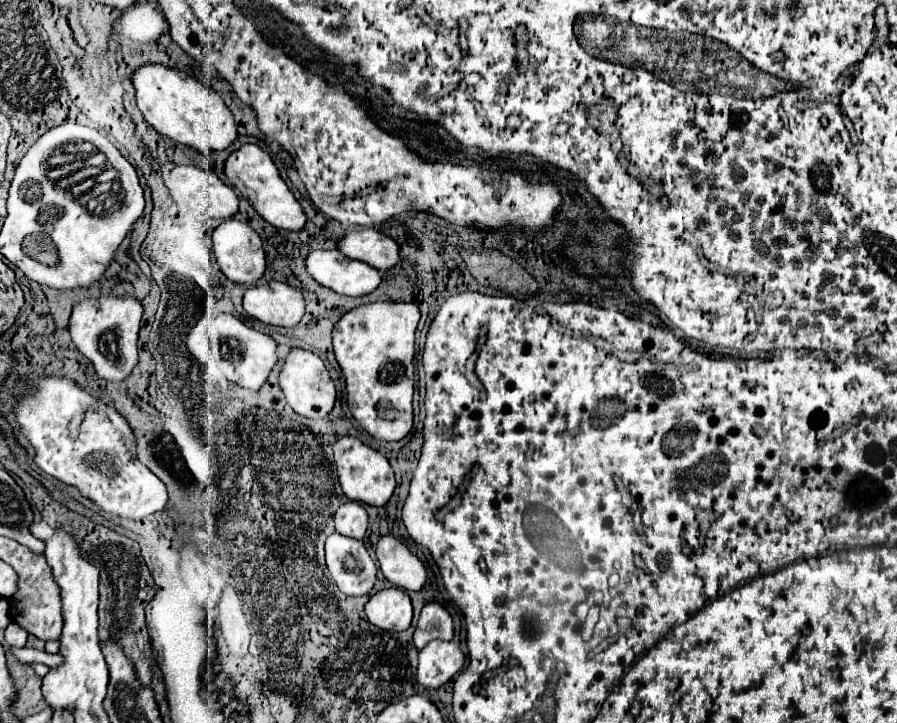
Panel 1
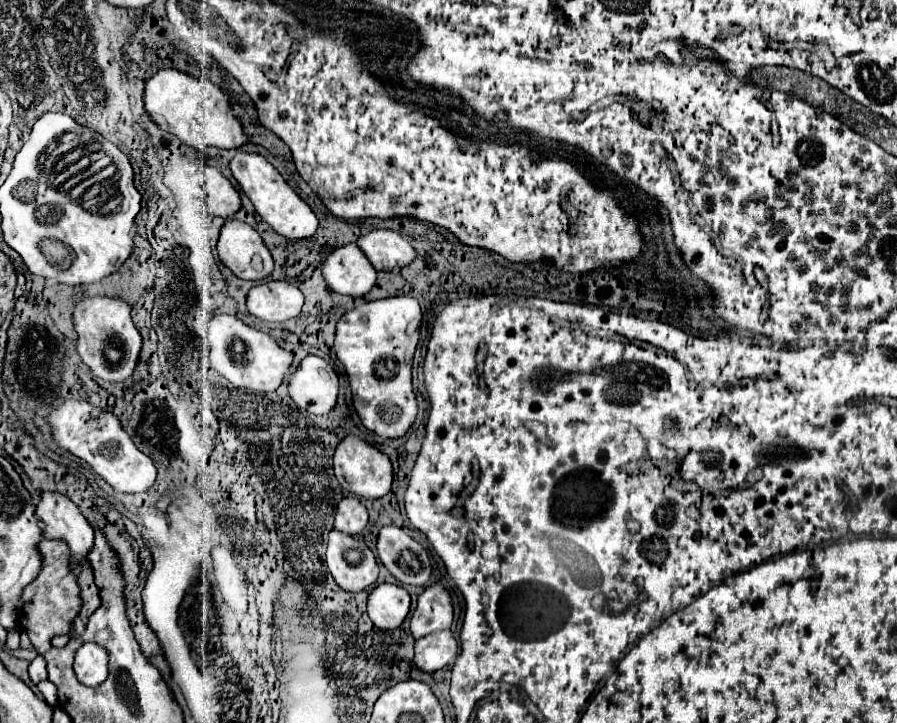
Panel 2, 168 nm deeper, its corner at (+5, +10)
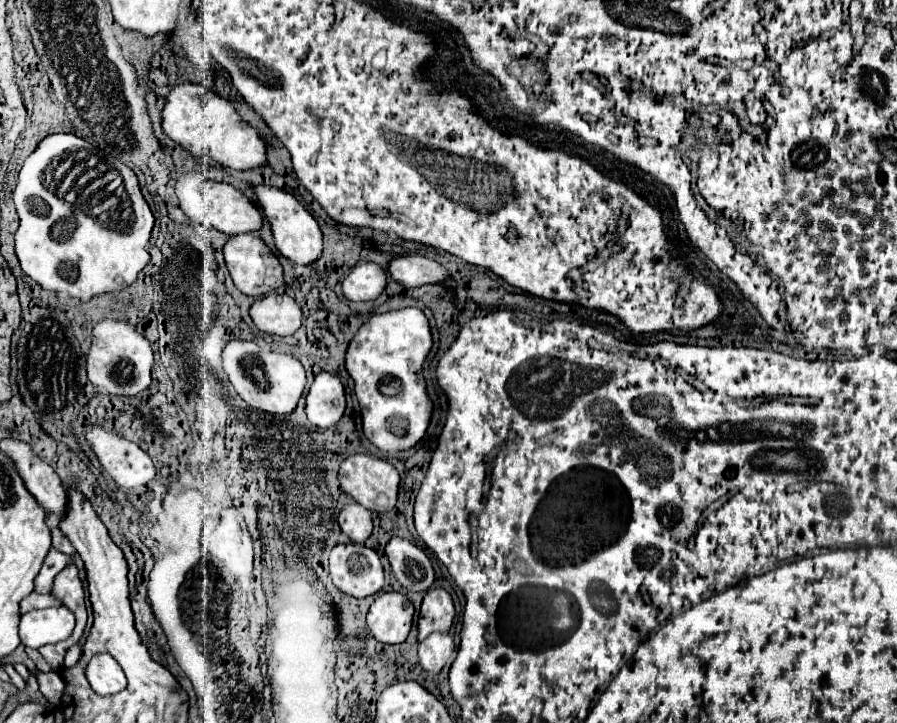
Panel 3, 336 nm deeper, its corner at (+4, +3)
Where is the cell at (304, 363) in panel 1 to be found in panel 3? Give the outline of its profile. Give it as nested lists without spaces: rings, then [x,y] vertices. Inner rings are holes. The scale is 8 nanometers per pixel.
[[[318,373],[308,395],[306,413],[316,427],[332,427],[340,421],[346,409],[346,395],[340,379],[330,373]]]

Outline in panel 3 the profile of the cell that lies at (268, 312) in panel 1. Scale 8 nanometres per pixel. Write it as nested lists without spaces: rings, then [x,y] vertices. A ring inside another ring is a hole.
[[[270,293],[258,299],[250,307],[250,317],[260,331],[280,337],[294,335],[302,325],[302,309],[286,293]]]

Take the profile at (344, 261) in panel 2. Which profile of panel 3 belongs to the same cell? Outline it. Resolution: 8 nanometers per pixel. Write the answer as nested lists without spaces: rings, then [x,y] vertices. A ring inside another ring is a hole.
[[[358,263],[342,281],[348,301],[376,301],[386,289],[386,271],[376,263]]]

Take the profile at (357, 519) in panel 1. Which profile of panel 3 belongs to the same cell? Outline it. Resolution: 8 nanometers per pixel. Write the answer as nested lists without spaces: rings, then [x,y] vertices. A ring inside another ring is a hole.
[[[358,503],[346,505],[338,515],[338,525],[352,541],[364,543],[372,535],[372,513]]]

